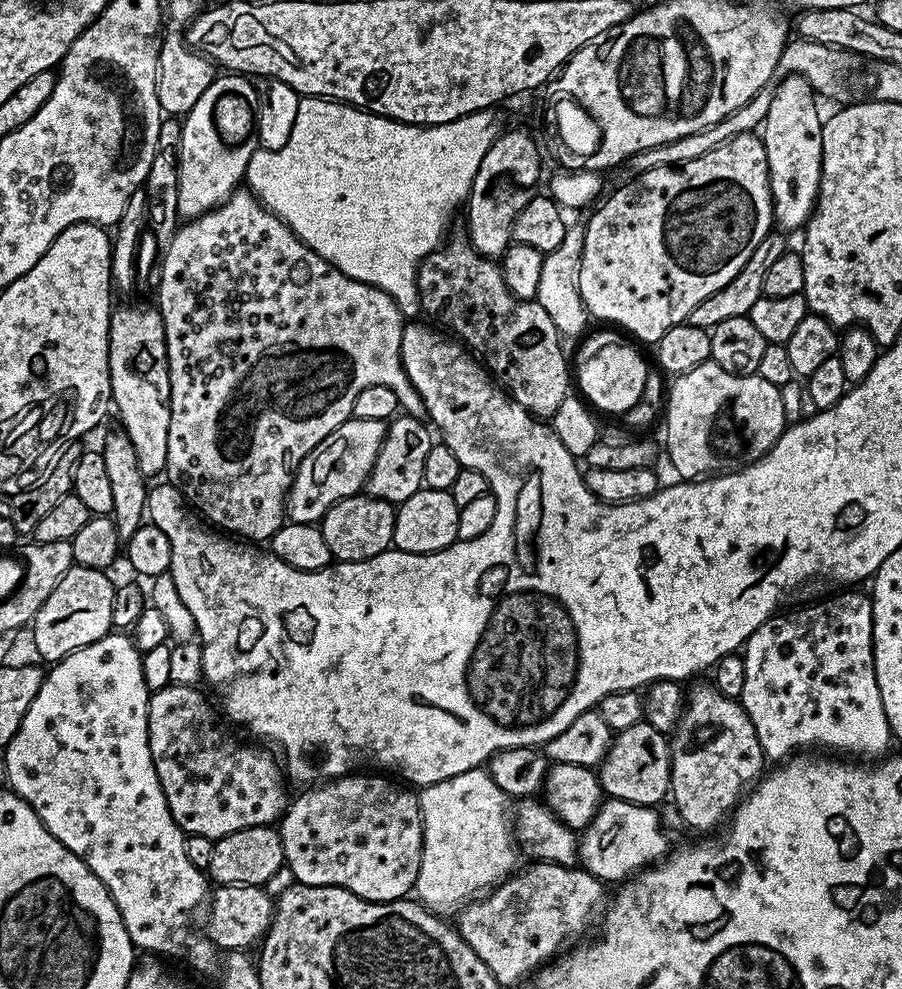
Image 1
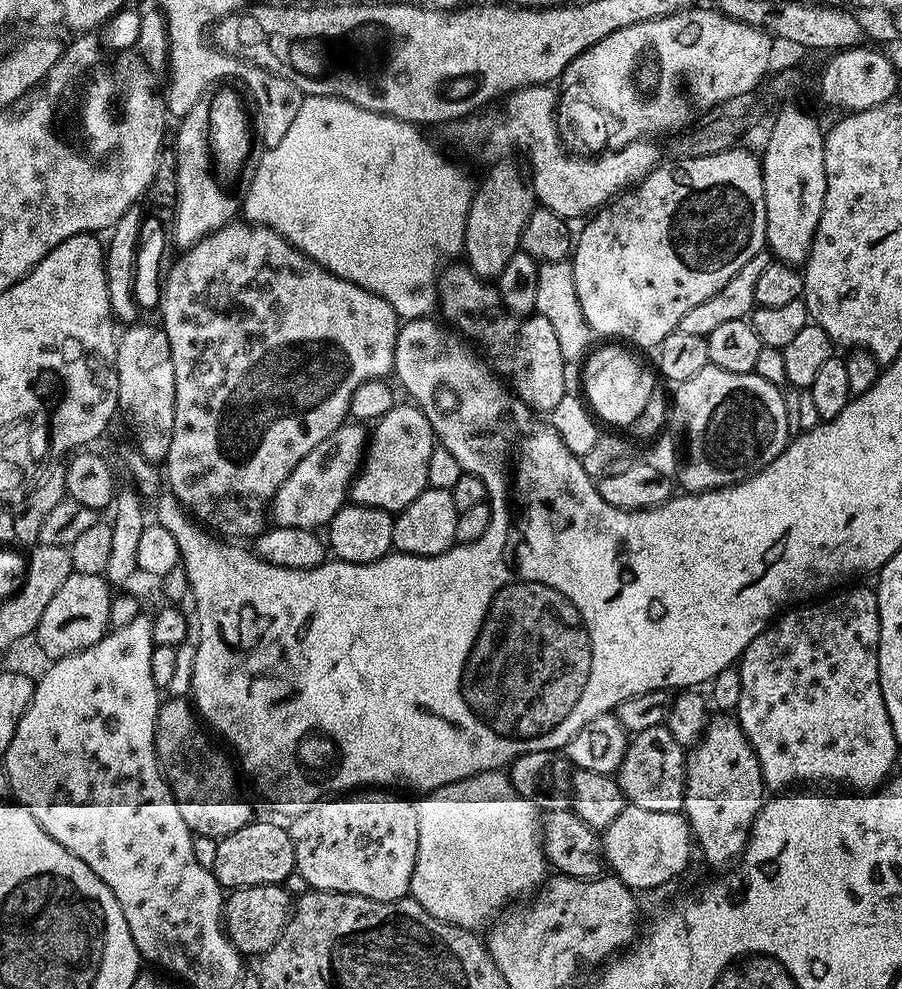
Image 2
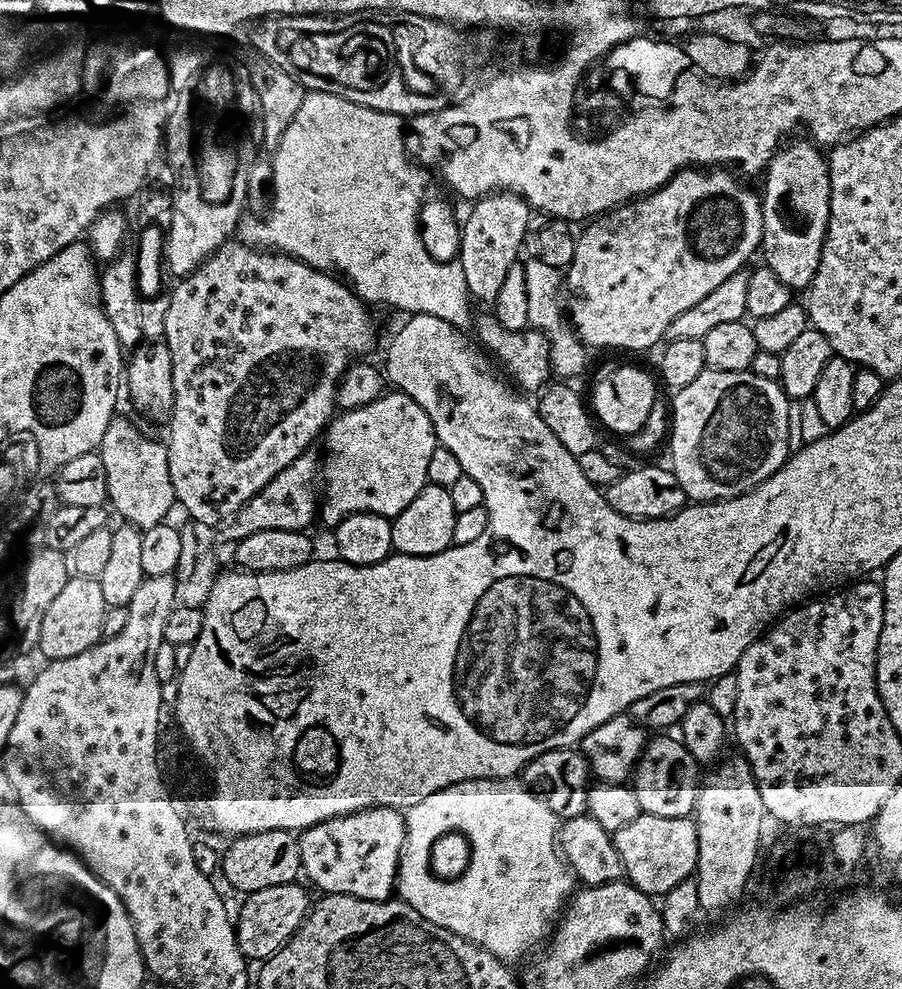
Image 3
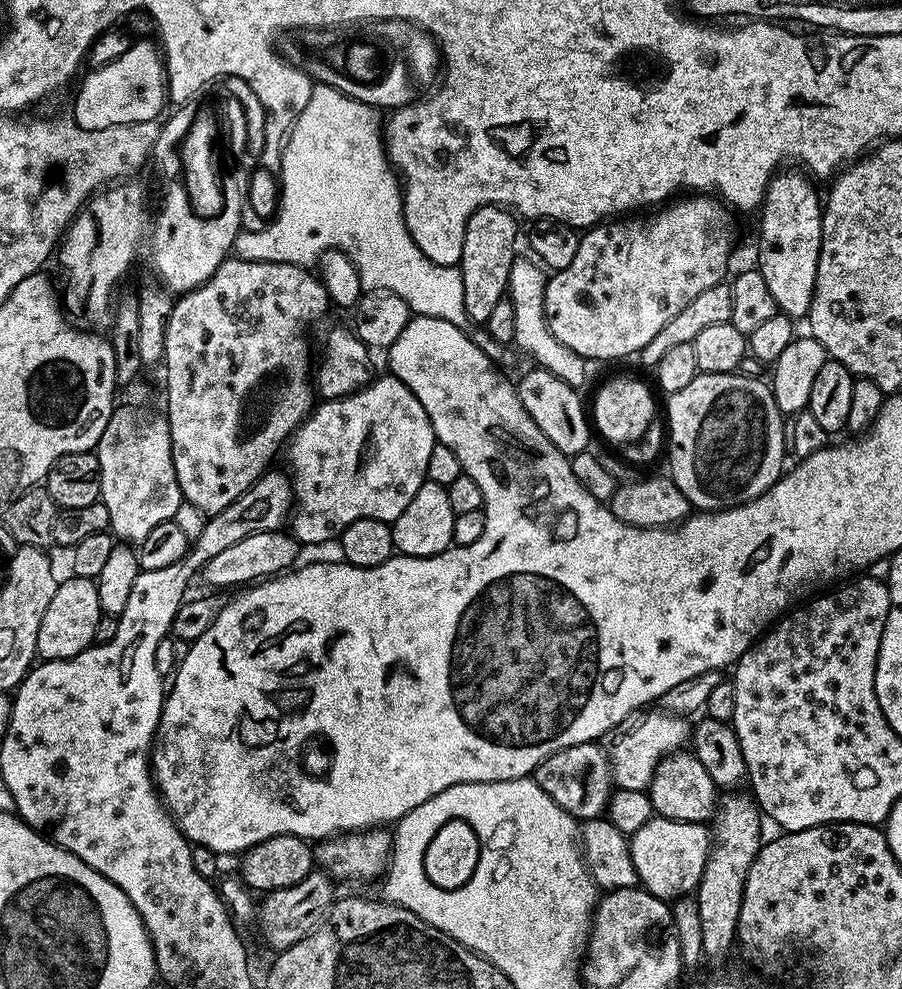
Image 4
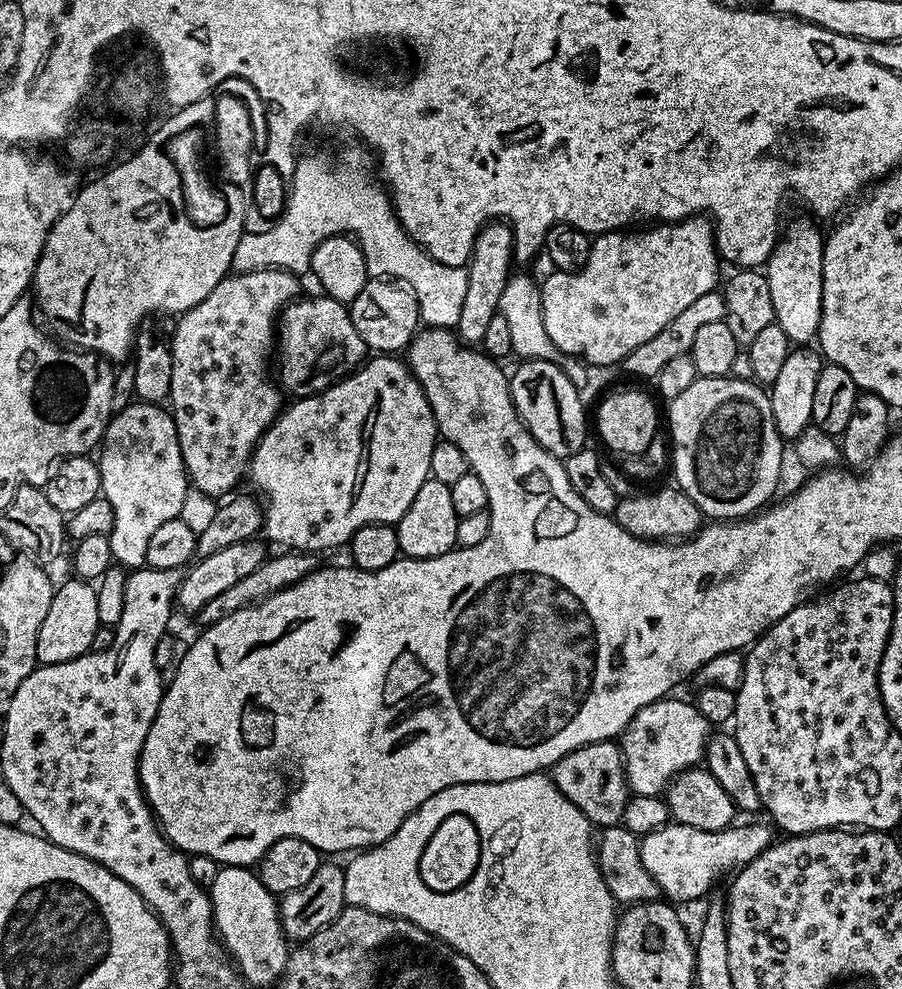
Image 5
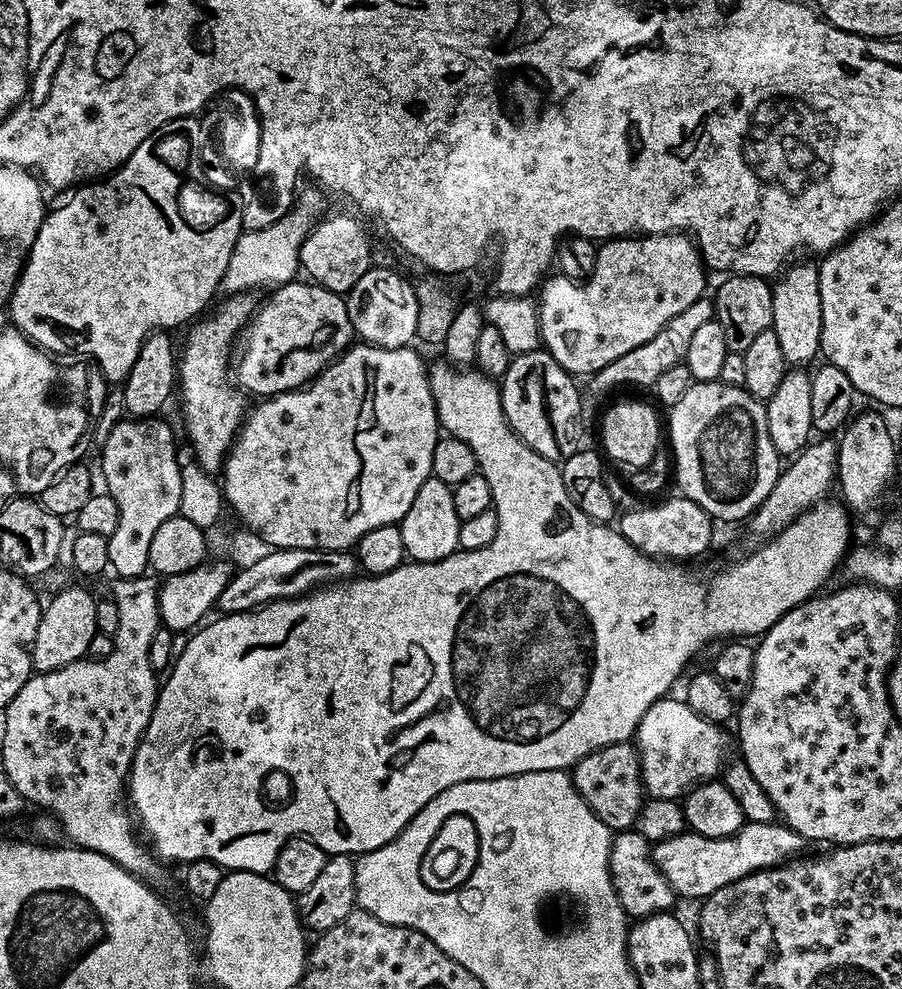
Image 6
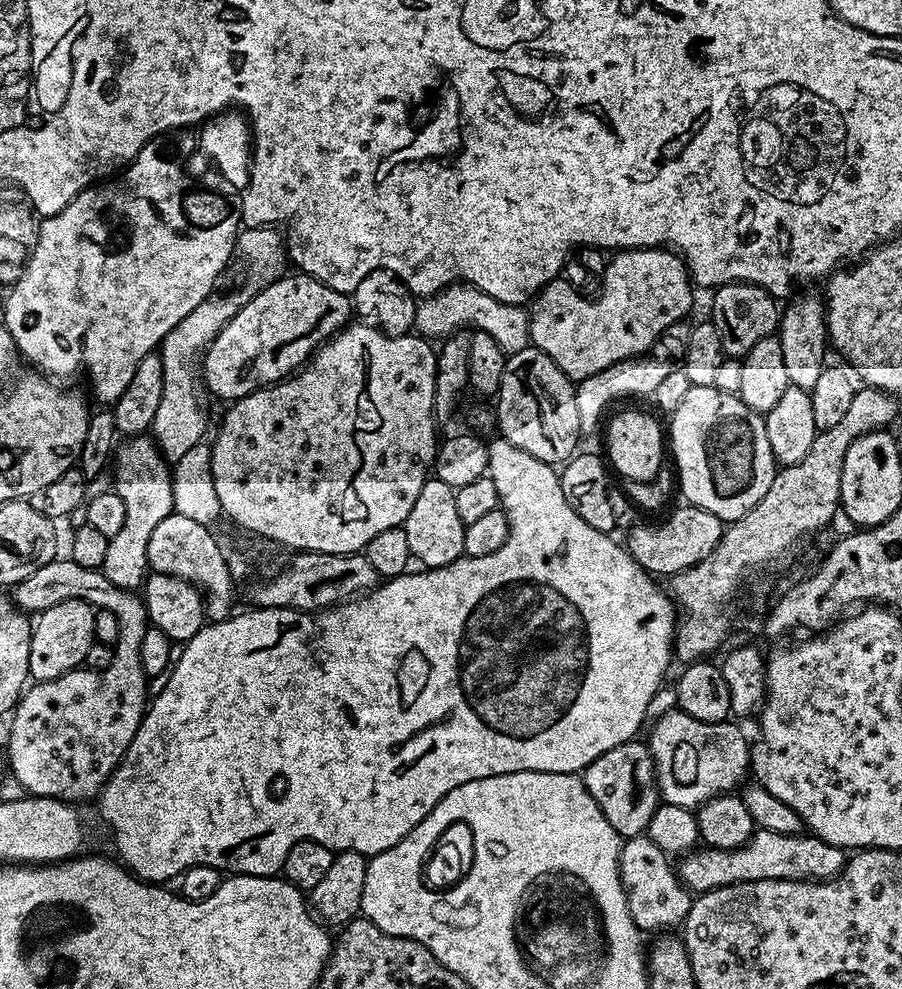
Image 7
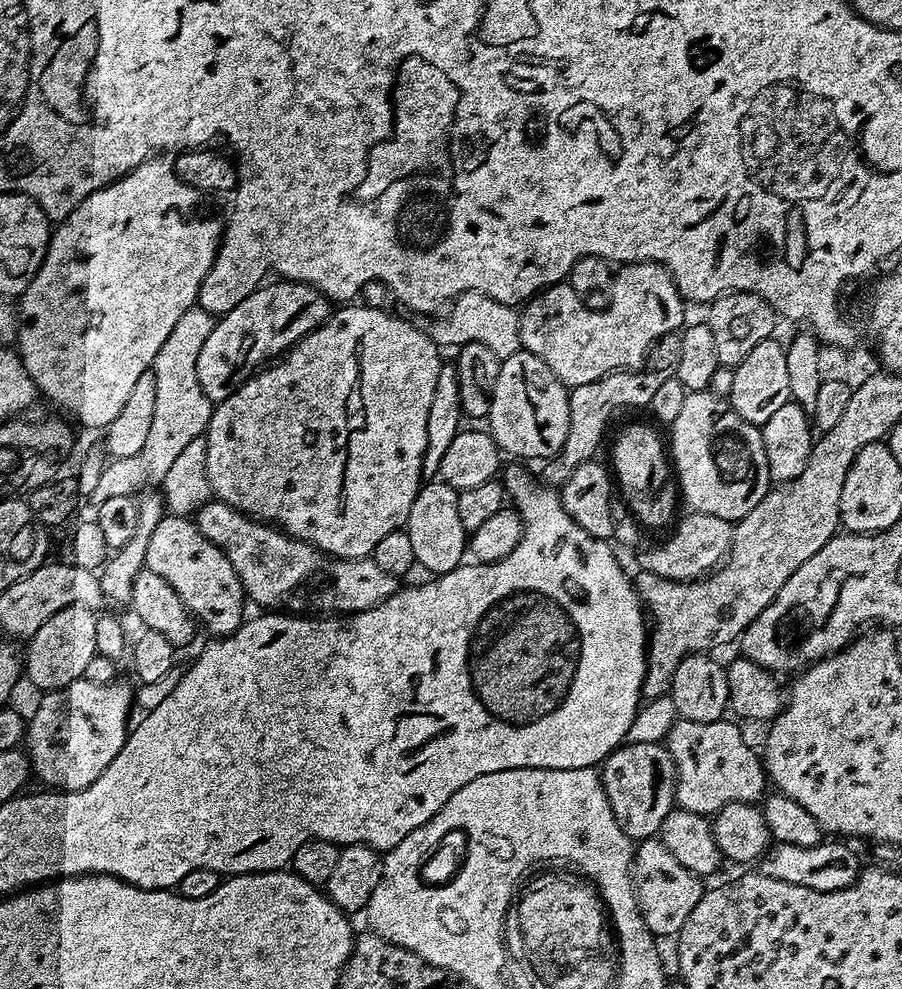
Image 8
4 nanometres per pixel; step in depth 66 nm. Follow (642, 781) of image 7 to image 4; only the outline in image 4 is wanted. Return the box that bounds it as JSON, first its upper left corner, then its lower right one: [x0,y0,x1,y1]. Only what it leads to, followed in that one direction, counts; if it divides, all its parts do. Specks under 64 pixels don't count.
[532,741,614,822]

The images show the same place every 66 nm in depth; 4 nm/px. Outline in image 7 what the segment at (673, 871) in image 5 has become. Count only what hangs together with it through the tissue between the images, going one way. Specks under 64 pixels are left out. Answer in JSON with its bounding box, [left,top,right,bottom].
[678,828,845,894]

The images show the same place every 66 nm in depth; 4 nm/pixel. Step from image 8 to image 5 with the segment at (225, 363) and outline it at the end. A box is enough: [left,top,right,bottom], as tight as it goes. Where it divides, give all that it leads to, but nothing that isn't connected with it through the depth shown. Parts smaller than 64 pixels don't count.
[274,294,370,398]

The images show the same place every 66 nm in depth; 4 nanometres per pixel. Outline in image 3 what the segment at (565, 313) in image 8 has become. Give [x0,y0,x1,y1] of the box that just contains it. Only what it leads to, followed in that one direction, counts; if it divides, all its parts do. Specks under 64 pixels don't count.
[566,166,762,352]

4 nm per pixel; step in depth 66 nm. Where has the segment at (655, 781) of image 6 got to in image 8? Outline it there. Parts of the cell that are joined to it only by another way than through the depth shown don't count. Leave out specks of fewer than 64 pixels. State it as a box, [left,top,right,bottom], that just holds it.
[666,718,766,818]

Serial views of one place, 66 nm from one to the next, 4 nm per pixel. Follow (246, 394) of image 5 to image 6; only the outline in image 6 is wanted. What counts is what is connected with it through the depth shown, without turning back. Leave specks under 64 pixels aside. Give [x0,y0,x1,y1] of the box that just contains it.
[178,291,258,474]

